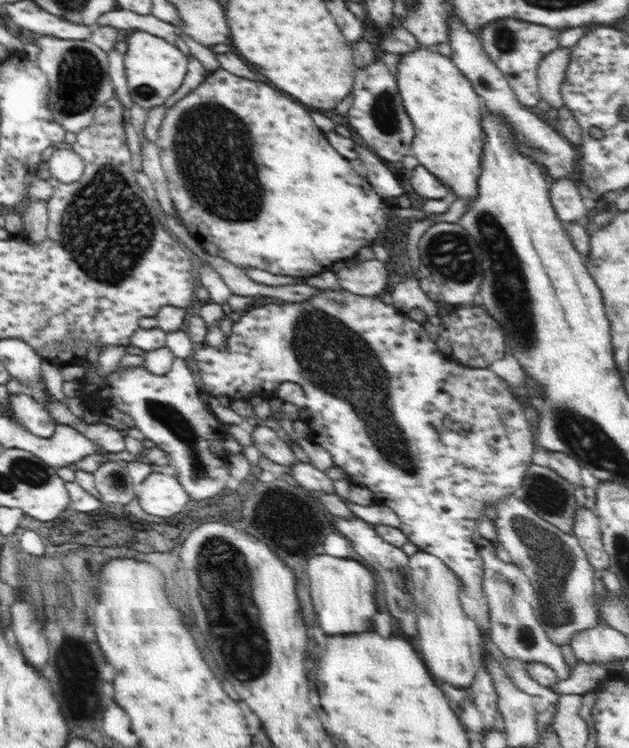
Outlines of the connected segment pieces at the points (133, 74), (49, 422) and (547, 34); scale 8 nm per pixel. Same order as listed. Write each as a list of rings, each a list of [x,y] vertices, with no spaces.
[[[131,31],[125,40],[128,47],[123,63],[132,101],[146,110],[164,105],[184,80],[187,56],[170,39],[163,39],[149,32]]]
[[[10,394],[8,399],[10,399],[10,411],[16,415],[20,424],[40,438],[54,436],[57,424],[48,413],[48,409],[36,407],[35,403],[31,403],[32,398],[29,395],[21,400],[16,395]]]
[[[500,18],[500,20],[490,22],[480,28],[478,37],[490,60],[500,69],[500,72],[512,86],[512,93],[516,95],[518,103],[525,108],[537,106],[542,96],[536,84],[536,68],[547,52],[560,48],[559,31],[515,18]]]

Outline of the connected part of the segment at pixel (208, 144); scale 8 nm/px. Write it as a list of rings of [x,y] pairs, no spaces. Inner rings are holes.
[[[222,68],[209,73],[196,90],[192,90],[190,94],[186,94],[182,100],[178,100],[174,106],[166,110],[162,126],[158,129],[156,146],[160,150],[160,162],[162,162],[162,168],[164,168],[166,178],[168,178],[170,198],[174,200],[174,206],[178,208],[178,216],[182,218],[184,226],[188,228],[192,238],[198,242],[198,246],[212,256],[225,258],[243,269],[246,266],[258,266],[262,270],[268,270],[272,274],[282,274],[282,276],[314,276],[318,272],[324,272],[334,262],[354,256],[362,246],[371,246],[374,240],[379,240],[380,227],[385,223],[385,212],[390,202],[375,194],[375,191],[370,192],[370,190],[373,190],[371,184],[366,178],[358,175],[352,169],[350,162],[346,158],[342,158],[326,142],[322,130],[318,126],[314,126],[310,112],[304,106],[300,106],[298,102],[290,100],[288,96],[276,92],[268,84],[246,80],[246,78],[236,76]]]

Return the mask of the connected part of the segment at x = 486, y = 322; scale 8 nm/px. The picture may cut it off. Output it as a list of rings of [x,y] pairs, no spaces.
[[[484,307],[456,308],[446,316],[445,325],[454,360],[472,368],[487,368],[495,360],[504,358],[507,351],[504,331]]]

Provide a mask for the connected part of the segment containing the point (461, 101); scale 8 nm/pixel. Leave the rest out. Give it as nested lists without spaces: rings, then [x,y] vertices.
[[[429,46],[404,53],[398,62],[395,79],[402,105],[414,125],[412,155],[419,165],[451,188],[451,198],[474,200],[482,164],[482,118],[487,108],[473,90],[472,83],[450,57],[434,52]]]

